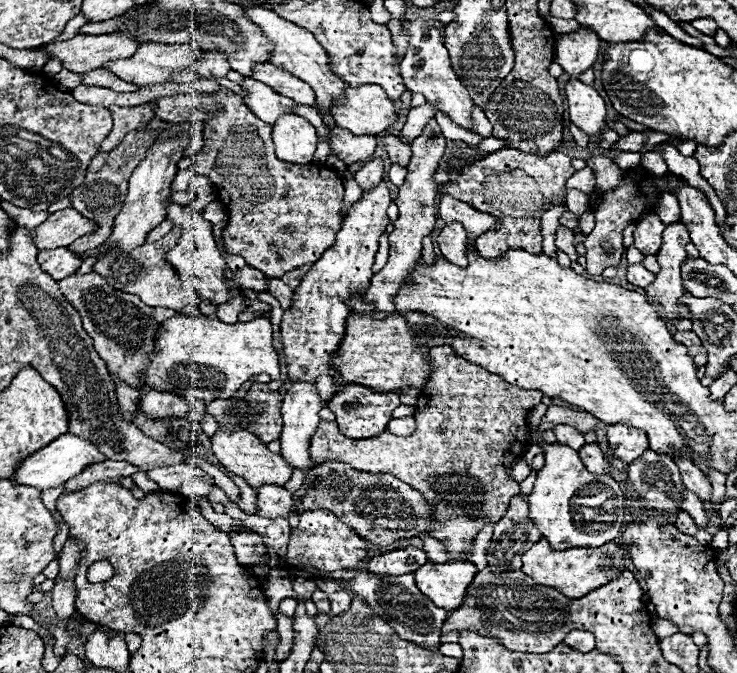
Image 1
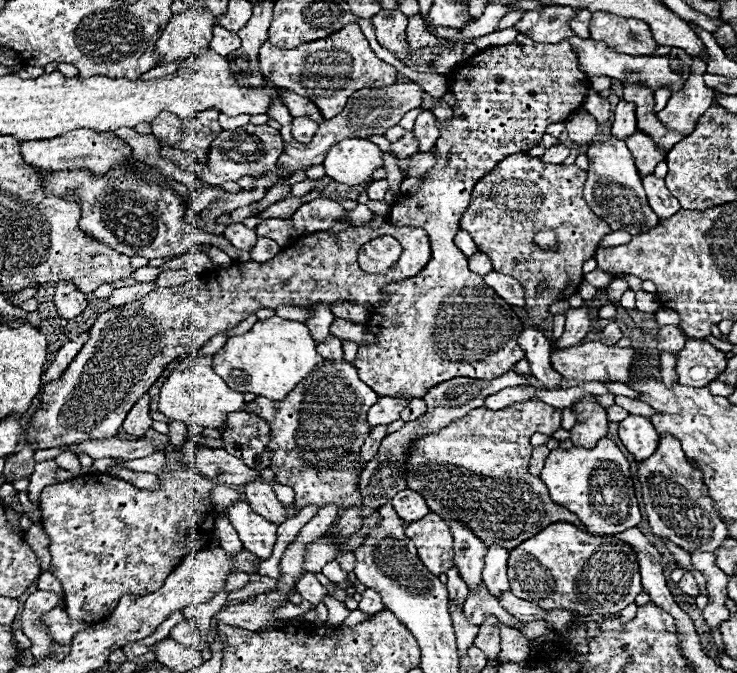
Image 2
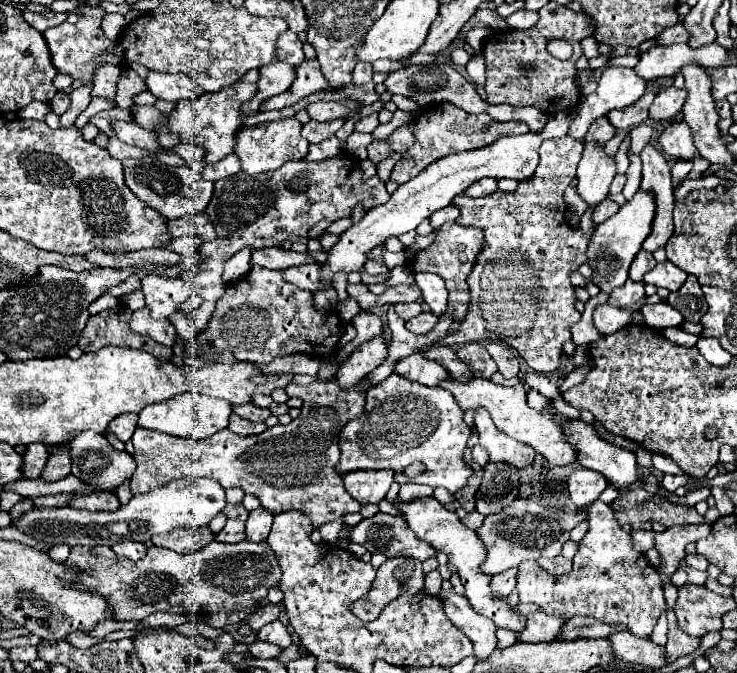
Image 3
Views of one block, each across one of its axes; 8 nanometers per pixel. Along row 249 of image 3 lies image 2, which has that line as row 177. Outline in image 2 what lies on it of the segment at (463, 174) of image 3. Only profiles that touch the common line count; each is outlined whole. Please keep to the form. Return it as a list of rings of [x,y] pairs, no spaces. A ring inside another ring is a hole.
[[[346,138],[332,146],[324,158],[326,174],[348,186],[372,182],[372,174],[382,166],[382,150],[366,138]]]

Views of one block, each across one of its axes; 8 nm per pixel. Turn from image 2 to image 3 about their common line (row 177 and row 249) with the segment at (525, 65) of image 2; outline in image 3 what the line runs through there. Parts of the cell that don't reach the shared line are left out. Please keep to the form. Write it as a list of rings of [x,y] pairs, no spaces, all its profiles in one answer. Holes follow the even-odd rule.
[[[446,222],[440,228],[440,234],[436,238],[436,242],[432,246],[428,246],[426,250],[422,250],[414,260],[412,260],[412,270],[428,270],[428,272],[436,272],[438,276],[444,278],[446,288],[448,288],[448,308],[446,314],[452,316],[454,322],[462,322],[468,306],[470,306],[470,290],[466,284],[466,278],[472,270],[472,266],[476,264],[478,254],[484,248],[484,232],[480,228],[472,228],[472,226],[458,226],[456,222]]]

